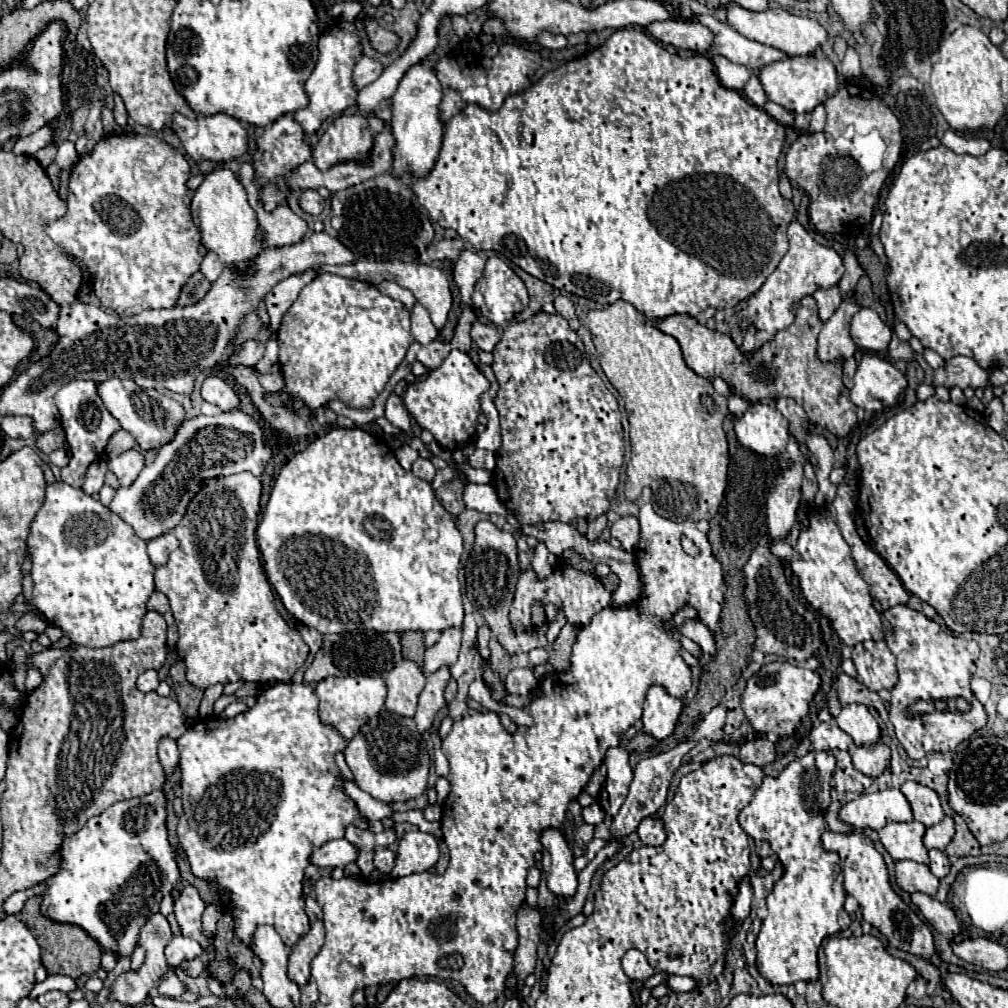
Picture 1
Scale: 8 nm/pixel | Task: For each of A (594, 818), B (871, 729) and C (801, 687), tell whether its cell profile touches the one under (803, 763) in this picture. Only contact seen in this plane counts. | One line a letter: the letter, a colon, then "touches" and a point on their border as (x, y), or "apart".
A: apart
B: apart
C: apart

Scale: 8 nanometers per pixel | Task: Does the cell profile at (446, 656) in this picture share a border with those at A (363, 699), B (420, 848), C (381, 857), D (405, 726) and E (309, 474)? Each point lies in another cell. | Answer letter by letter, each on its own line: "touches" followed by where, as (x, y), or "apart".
A: apart
B: apart
C: apart
D: apart
E: touches (450, 627)

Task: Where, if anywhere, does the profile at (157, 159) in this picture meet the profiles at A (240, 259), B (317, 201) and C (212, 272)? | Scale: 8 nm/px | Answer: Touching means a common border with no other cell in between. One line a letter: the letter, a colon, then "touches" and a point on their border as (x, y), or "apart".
A: touches (194, 222)
B: apart
C: touches (201, 261)

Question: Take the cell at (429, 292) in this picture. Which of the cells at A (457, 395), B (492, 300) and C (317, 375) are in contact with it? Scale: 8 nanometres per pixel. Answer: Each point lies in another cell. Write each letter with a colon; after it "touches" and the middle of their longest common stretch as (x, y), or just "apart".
A: apart
B: apart
C: touches (349, 277)

